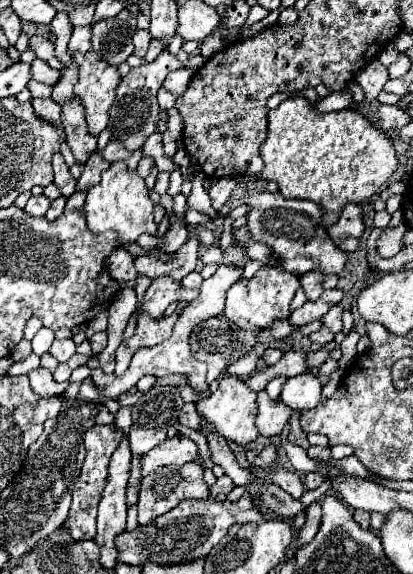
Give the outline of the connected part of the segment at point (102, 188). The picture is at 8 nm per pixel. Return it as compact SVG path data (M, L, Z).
M121 160L113 162L111 168L107 168L101 174L101 182L87 192L85 212L87 212L87 226L91 232L99 234L103 230L117 230L119 244L135 242L143 232L149 232L151 236L155 236L157 232L157 224L153 220L153 202L149 198L145 180L135 170L129 170L127 162Z

